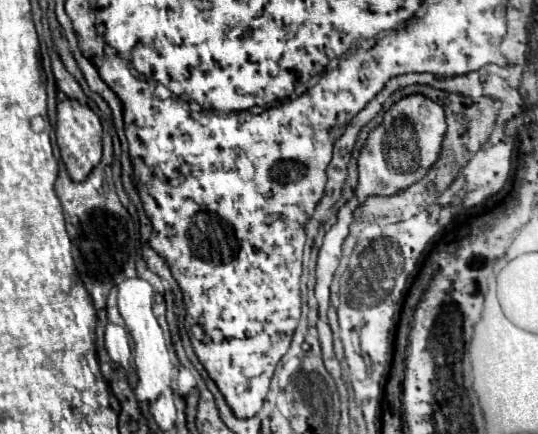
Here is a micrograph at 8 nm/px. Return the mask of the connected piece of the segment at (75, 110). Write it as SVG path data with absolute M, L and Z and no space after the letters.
M64 98L58 102L58 122L56 122L56 142L60 148L62 162L66 164L66 170L74 182L82 182L92 168L102 158L102 124L94 110L80 104L78 100Z

